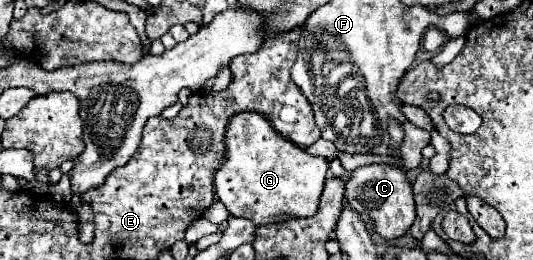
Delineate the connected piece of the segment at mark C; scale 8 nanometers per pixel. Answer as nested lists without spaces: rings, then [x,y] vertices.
[[[371,164],[371,166],[363,166],[363,168],[353,170],[349,184],[345,188],[345,198],[349,200],[349,204],[357,212],[371,216],[371,220],[375,222],[375,232],[385,240],[393,240],[393,238],[403,236],[415,220],[411,182],[407,178],[407,172],[397,166]]]

